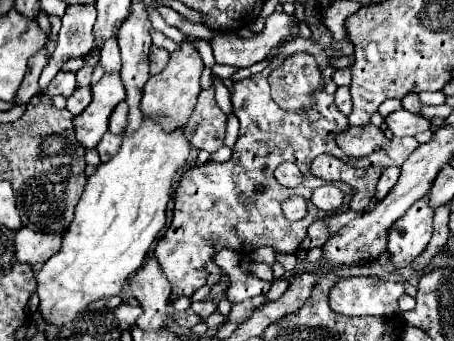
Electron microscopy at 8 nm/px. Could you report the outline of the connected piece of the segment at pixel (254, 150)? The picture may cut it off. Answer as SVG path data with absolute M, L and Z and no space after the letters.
M292 39L286 42L282 53L291 50L304 51L316 57L322 67L324 87L316 95L316 103L304 113L284 113L274 105L271 88L266 72L257 73L236 81L230 95L234 105L234 115L240 121L240 137L232 149L232 157L226 163L208 161L204 165L192 167L182 179L174 193L174 219L164 237L156 243L154 257L160 263L166 279L172 285L172 301L180 297L192 297L192 293L206 285L206 273L202 271L204 263L212 259L222 247L230 247L238 253L250 253L262 245L270 245L280 253L296 253L296 245L306 237L306 229L320 217L326 217L324 211L308 203L310 215L300 221L288 221L280 217L280 205L284 199L294 197L296 189L280 189L274 179L274 169L282 161L292 161L304 173L304 181L312 187L322 185L324 181L312 177L310 163L312 153L330 153L338 159L346 159L336 144L336 135L347 129L348 118L334 107L336 83L332 81L332 71L328 59L332 55L352 55L352 43L332 43L330 49L320 47L314 39Z

